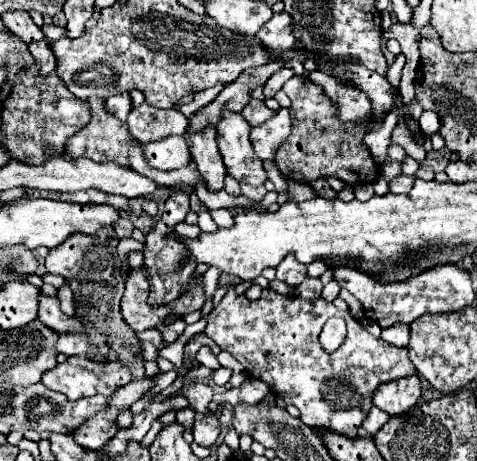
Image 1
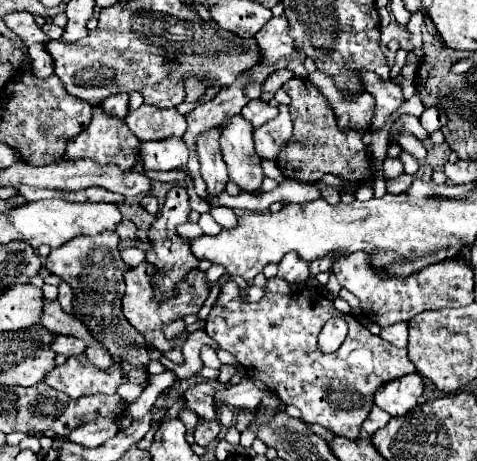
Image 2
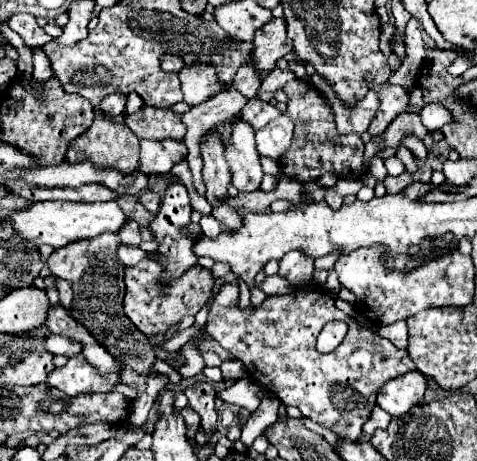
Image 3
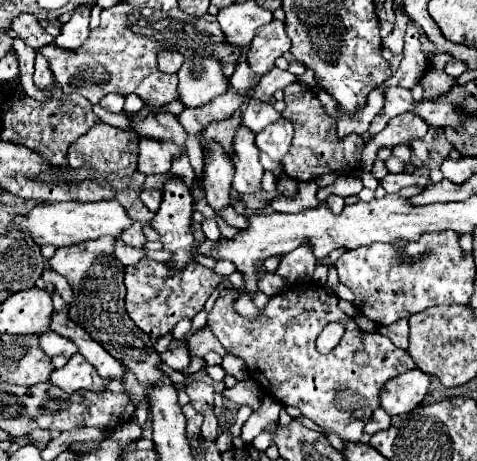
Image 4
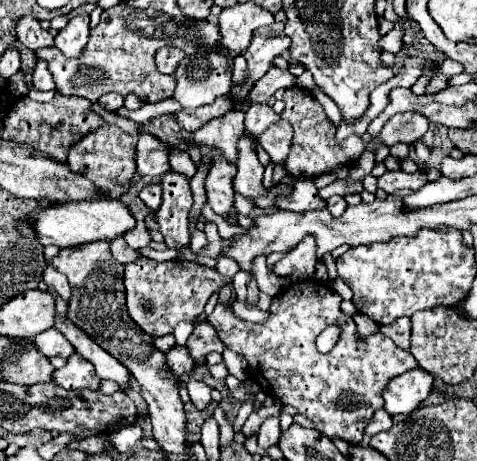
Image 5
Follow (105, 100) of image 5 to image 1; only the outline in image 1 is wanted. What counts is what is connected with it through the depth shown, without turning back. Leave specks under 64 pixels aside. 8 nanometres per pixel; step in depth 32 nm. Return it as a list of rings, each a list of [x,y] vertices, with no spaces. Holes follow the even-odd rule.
[[[124,92],[124,94],[116,94],[116,96],[108,98],[106,100],[106,110],[124,122],[126,116],[128,116],[128,112],[132,110],[132,98],[130,98],[130,94]]]

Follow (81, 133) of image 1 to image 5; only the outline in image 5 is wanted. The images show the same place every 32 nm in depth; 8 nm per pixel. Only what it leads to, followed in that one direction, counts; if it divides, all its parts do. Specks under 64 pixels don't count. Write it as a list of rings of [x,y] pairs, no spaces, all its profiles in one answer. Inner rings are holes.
[[[98,126],[72,144],[68,152],[68,165],[71,171],[92,180],[108,200],[118,200],[128,188],[116,188],[116,180],[128,180],[128,176],[134,176],[136,172],[136,142],[138,134],[126,134],[116,126]]]

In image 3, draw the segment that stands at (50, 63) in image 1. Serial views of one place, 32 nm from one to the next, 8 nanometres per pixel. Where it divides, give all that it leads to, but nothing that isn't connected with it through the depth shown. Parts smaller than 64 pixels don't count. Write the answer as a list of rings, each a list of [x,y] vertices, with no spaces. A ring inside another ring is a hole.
[[[40,46],[32,48],[32,62],[34,62],[32,76],[36,78],[36,82],[46,82],[52,76],[52,68],[50,68],[48,56],[44,54],[44,50]]]

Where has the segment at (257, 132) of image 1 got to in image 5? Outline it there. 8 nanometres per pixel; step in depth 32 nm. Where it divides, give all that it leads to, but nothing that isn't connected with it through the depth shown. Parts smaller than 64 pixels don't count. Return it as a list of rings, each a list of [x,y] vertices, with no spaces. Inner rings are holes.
[[[280,118],[276,124],[264,130],[258,138],[258,144],[268,152],[268,156],[276,164],[282,164],[284,158],[288,156],[288,146],[290,146],[290,136],[292,136],[288,132],[292,132],[292,126]]]

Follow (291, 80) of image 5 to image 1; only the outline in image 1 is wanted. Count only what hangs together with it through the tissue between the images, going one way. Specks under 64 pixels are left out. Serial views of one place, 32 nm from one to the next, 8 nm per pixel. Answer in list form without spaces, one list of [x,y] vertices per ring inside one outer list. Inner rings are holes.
[[[280,68],[276,74],[272,74],[272,78],[264,84],[264,96],[266,98],[272,98],[282,86],[284,86],[284,82],[288,80],[288,78],[292,78],[294,76],[294,70],[290,70],[290,68]]]

